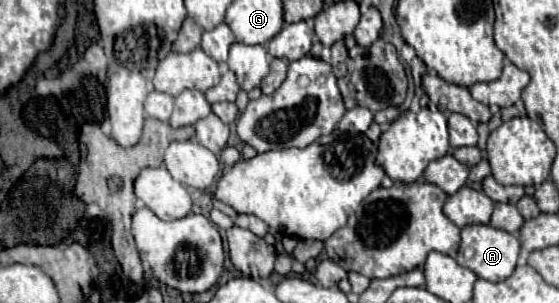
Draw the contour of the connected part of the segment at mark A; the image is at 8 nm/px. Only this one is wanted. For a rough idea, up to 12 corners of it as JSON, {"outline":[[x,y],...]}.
{"outline":[[468,225],[456,261],[504,281],[520,241],[492,225]]}

